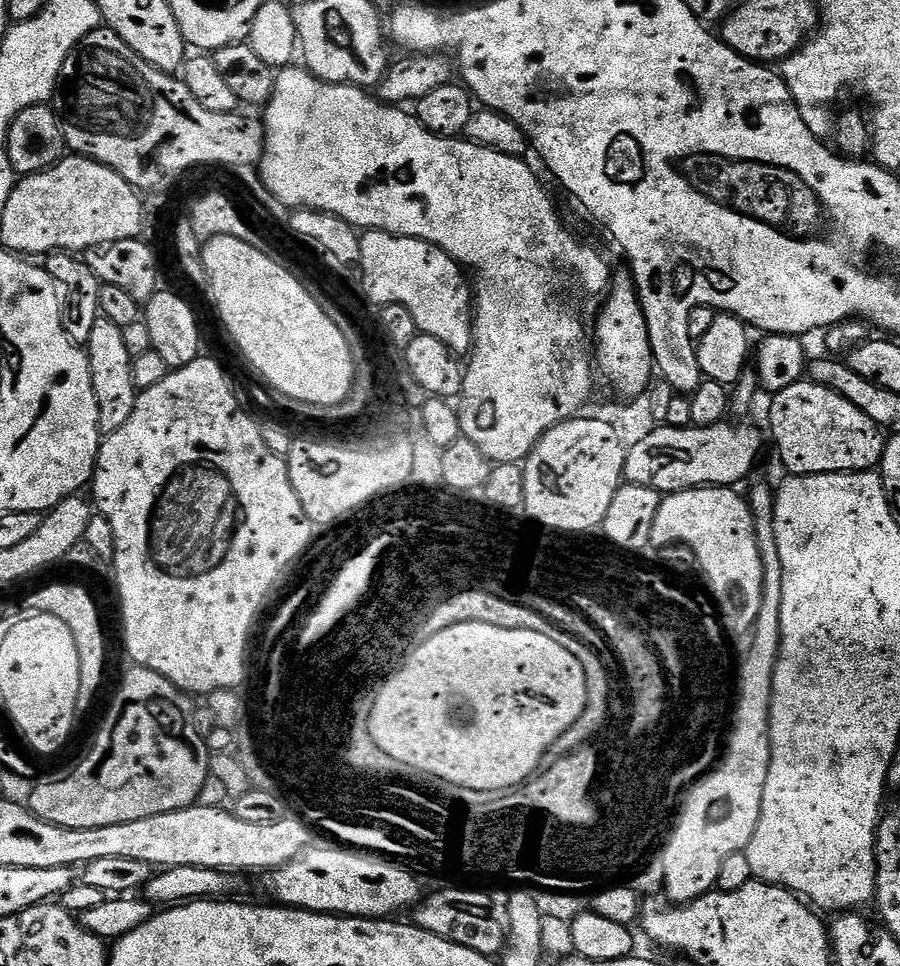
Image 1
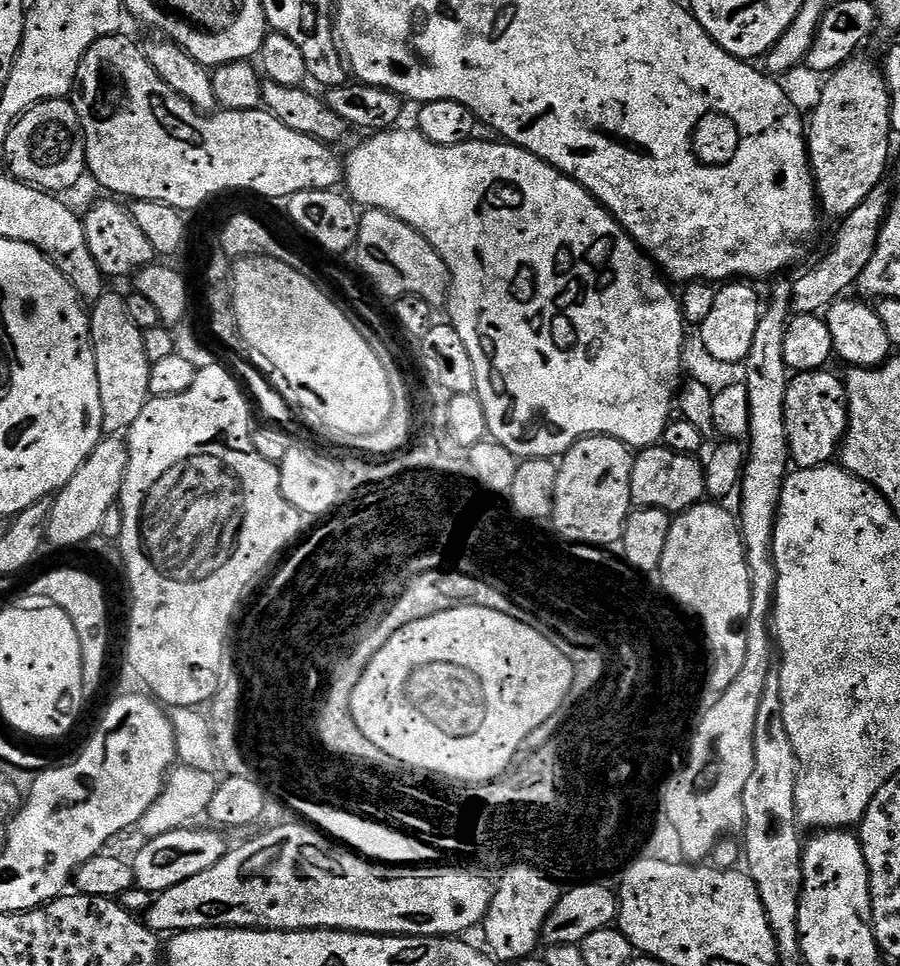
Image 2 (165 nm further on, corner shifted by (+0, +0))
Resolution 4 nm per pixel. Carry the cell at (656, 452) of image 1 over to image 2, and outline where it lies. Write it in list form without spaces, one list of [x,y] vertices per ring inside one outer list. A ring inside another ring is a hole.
[[[663,446],[642,448],[635,453],[630,474],[630,494],[636,508],[661,508],[669,514],[679,514],[705,499],[704,466],[696,456],[687,456]]]

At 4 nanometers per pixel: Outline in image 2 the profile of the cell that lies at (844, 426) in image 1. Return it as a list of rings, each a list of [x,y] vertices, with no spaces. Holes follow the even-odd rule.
[[[821,370],[797,372],[786,390],[786,434],[788,454],[797,469],[821,468],[837,459],[844,435],[848,433],[848,391],[838,375]]]

